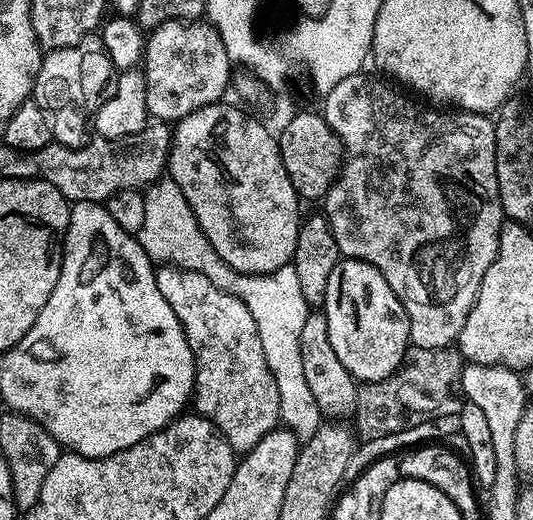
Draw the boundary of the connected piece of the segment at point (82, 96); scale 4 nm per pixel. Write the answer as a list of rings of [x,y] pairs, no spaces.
[[[96,34],[83,37],[83,41],[70,47],[44,52],[31,99],[43,109],[43,117],[47,117],[47,125],[51,125],[54,143],[68,147],[82,147],[86,143],[85,130],[90,130],[93,113],[114,75],[115,68],[105,52],[105,44]]]

